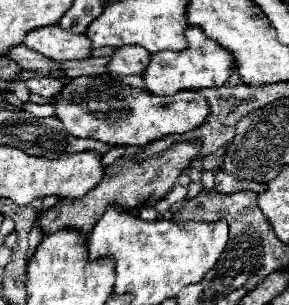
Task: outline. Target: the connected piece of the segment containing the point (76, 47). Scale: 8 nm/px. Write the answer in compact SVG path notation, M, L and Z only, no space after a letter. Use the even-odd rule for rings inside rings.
M48 25L30 31L24 39L24 45L60 63L72 59L88 59L92 55L92 43L86 35L64 31L60 25Z

